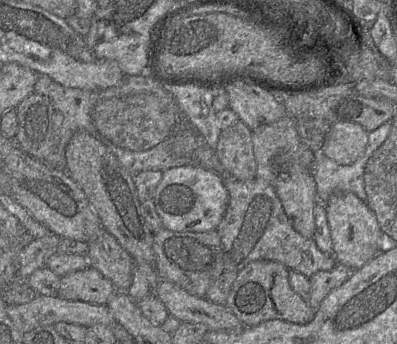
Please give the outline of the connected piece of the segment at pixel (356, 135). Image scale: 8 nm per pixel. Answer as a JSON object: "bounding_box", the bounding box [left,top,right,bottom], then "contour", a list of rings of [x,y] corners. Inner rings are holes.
{"bounding_box":[322,123,368,165],"contour":[[[335,123],[326,135],[322,150],[340,165],[352,165],[363,156],[368,145],[368,134],[358,123]]]}

